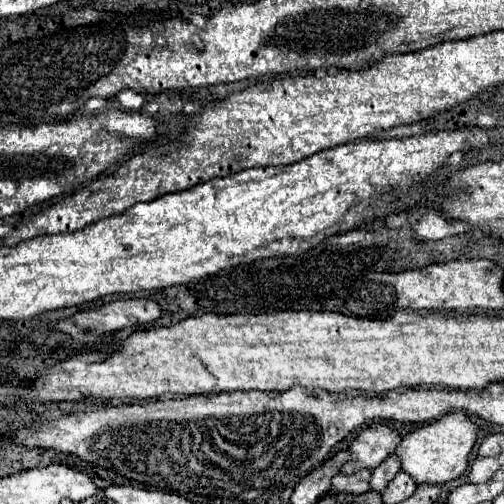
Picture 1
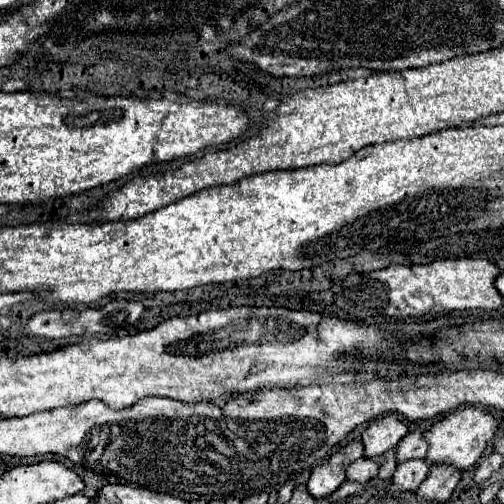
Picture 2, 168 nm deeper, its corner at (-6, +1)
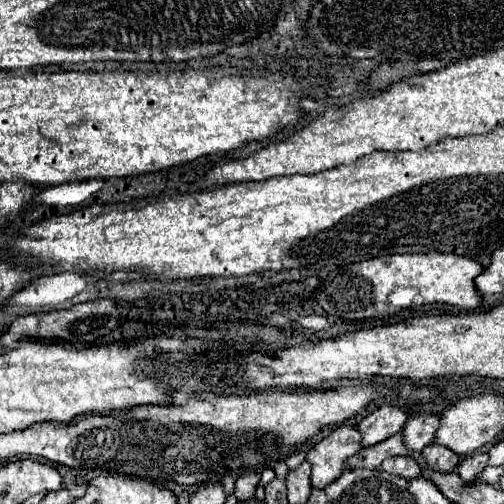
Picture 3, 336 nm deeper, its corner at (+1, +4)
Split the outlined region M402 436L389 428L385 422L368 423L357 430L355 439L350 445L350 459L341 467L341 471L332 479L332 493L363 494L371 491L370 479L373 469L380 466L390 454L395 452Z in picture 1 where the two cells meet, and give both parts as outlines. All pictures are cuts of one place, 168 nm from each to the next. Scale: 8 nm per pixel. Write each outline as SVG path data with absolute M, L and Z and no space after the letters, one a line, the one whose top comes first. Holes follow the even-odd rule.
M385 422L368 423L357 430L350 445L350 459L341 467L341 471L354 474L361 469L377 468L395 452L401 440L402 436Z
M361 469L354 474L340 471L332 479L332 493L363 494L371 491L370 479L373 469Z

